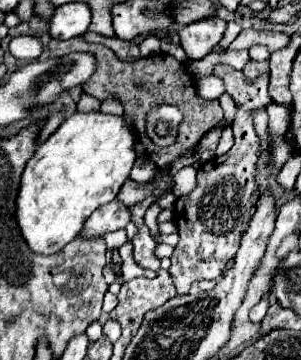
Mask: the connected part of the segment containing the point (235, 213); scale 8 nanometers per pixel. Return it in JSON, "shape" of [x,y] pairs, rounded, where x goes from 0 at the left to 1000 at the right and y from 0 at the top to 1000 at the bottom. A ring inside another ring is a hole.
{"shape":[[[721,178],[708,189],[708,206],[741,222],[748,256],[787,294],[787,317],[767,344],[781,367],[781,400],[754,428],[714,433],[694,450],[668,456],[654,478],[654,517],[581,561],[575,617],[595,639],[595,672],[568,711],[561,761],[581,783],[588,817],[621,817],[635,789],[654,778],[721,778],[748,761],[748,733],[781,717],[794,661],[821,639],[827,611],[847,594],[847,567],[860,556],[860,511],[847,506],[860,383],[841,356],[834,311],[877,300],[887,283],[900,283],[887,256],[894,206],[867,206],[847,222],[814,222],[807,200],[754,178]]]}

